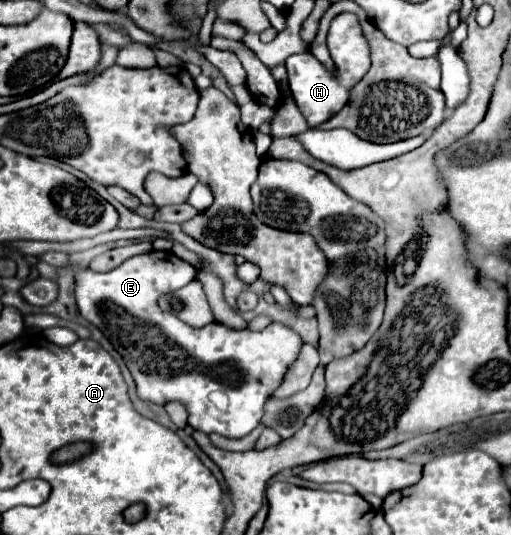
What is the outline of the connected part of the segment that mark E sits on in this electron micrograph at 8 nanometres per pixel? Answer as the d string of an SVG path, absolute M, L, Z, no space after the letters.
M152 250L148 254L126 260L122 266L106 274L94 272L90 268L78 268L74 272L74 292L80 314L84 314L90 324L98 326L102 334L110 338L116 352L124 358L128 370L134 376L140 400L160 406L176 400L188 410L188 424L194 430L204 434L220 434L226 438L244 438L260 424L266 398L274 394L292 362L298 358L302 338L280 322L272 322L260 332L252 332L248 328L234 330L218 322L206 324L202 328L192 328L176 316L162 312L158 308L158 296L186 286L194 280L194 274L196 270L192 264L184 262L176 254Z

